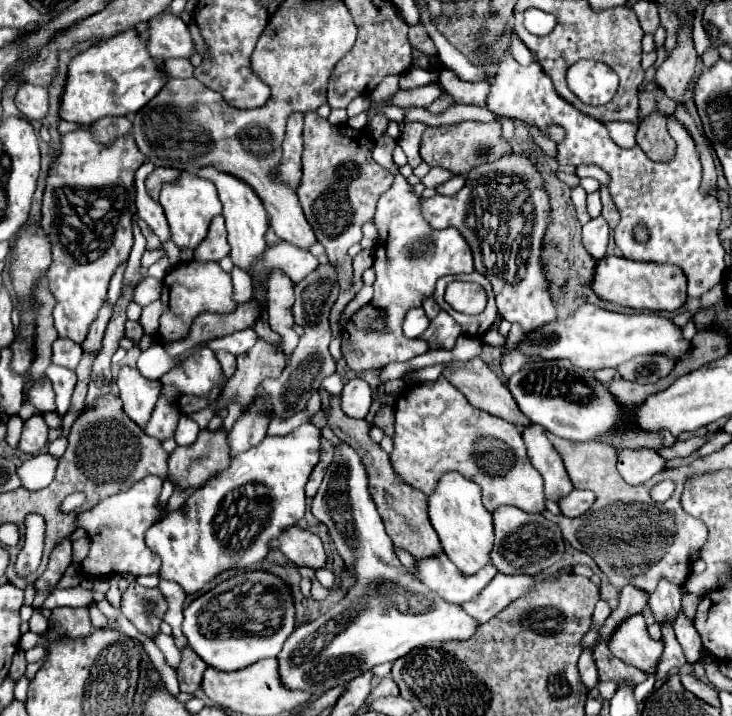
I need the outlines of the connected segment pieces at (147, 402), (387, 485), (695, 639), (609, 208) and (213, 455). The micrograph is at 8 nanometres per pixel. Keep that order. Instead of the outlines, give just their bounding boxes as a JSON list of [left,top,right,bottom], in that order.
[[116,366,162,426],[310,396,442,560],[674,608,703,662],[600,186,620,230],[168,430,230,490]]

